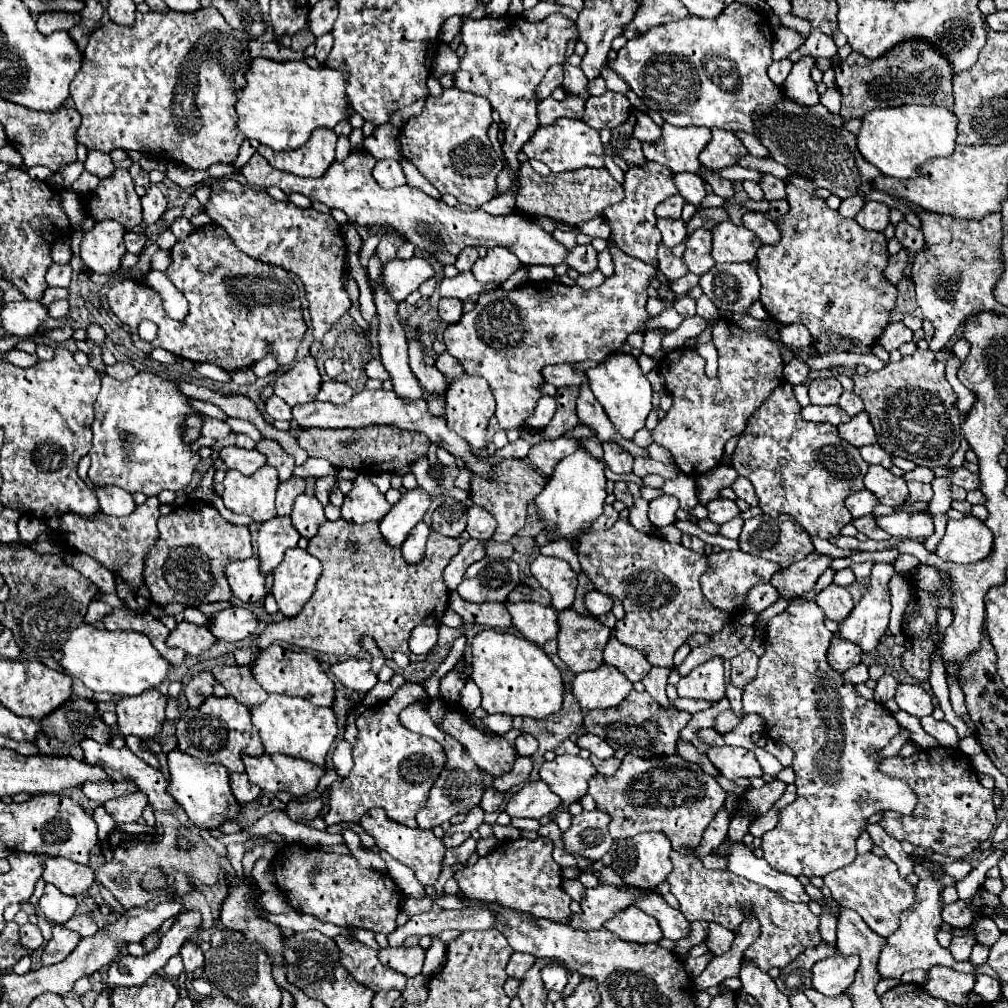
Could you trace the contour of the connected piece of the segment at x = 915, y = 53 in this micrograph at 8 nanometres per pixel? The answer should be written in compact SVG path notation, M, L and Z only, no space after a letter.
M908 39L888 49L878 59L868 59L858 51L852 51L840 67L836 67L836 85L842 93L840 115L848 119L862 119L864 113L876 107L900 107L900 105L936 105L952 109L952 63L944 57L936 45L922 39Z

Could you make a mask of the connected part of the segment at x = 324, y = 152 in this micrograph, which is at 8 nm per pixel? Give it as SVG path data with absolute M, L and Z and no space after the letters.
M314 129L310 139L292 151L276 153L264 145L258 147L258 153L266 157L274 169L288 171L300 177L322 177L328 165L334 161L336 151L336 133L332 129Z

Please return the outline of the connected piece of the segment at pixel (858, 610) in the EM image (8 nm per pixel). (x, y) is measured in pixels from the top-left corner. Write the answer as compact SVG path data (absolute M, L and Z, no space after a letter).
M876 563L872 567L872 575L870 575L870 585L868 591L864 593L862 601L858 605L854 605L854 609L850 611L850 615L846 619L842 619L838 623L838 631L836 637L846 639L856 643L864 653L870 653L880 637L886 633L888 629L888 615L890 615L890 593L888 593L888 581L894 575L894 567L892 565L884 565L884 563Z

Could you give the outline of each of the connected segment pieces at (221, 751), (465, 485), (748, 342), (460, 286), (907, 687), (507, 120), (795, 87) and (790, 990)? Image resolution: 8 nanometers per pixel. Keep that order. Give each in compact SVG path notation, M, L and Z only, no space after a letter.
M208 697L200 707L188 707L176 721L176 739L178 751L204 763L220 763L230 773L244 773L244 753L252 757L264 753L258 729L252 725L250 709L240 705L234 697Z
M459 461L459 465L460 468L459 468L459 475L458 477L456 478L455 480L455 486L466 491L466 492L469 492L470 491L470 486L471 486L471 472L465 468L465 466L463 466L463 462L460 462Z
M722 317L712 325L712 343L718 349L718 375L714 379L710 379L704 373L706 361L694 349L688 349L688 347L666 353L658 365L664 381L666 381L666 391L672 395L674 403L672 403L670 411L666 413L666 417L658 421L658 427L652 431L652 437L658 445L666 447L672 453L678 469L690 477L704 475L720 465L722 455L724 455L724 445L728 443L728 439L738 437L746 429L748 417L760 407L760 403L768 397L768 393L776 385L780 385L782 369L784 369L782 347L786 347L786 345L782 341L768 337L768 333L762 329L744 331L744 329L736 327L730 319Z
M466 271L466 273L458 273L458 277L454 279L442 279L440 283L440 295L442 297L458 297L458 299L468 299L472 295L478 295L480 291L488 291L488 289L494 289L496 285L480 285L472 271Z
M900 683L896 687L896 695L894 701L898 703L898 707L910 715L916 717L926 717L934 711L932 705L932 697L920 687L920 685L910 685L910 683Z
M552 13L538 23L530 23L522 15L462 21L462 43L466 45L466 53L460 59L458 71L454 73L454 87L464 93L486 97L492 109L500 115L506 135L502 151L508 159L508 167L504 167L500 173L498 193L508 189L518 179L516 175L520 169L520 161L516 159L516 153L538 129L536 89L540 81L552 65L566 61L566 43L570 39L578 41L578 37L580 33L576 23L562 13Z
M802 55L794 65L784 81L784 95L796 101L800 107L814 107L818 105L818 91L816 83L810 77L810 71L816 67L816 57Z
M820 943L816 949L804 951L796 961L792 961L792 965L786 965L780 971L780 977L776 979L778 989L784 995L794 995L794 993L800 993L800 991L810 989L812 987L812 983L810 983L810 967L816 961L820 961L824 957L830 957L834 953L836 953L836 947L830 947L826 943Z

